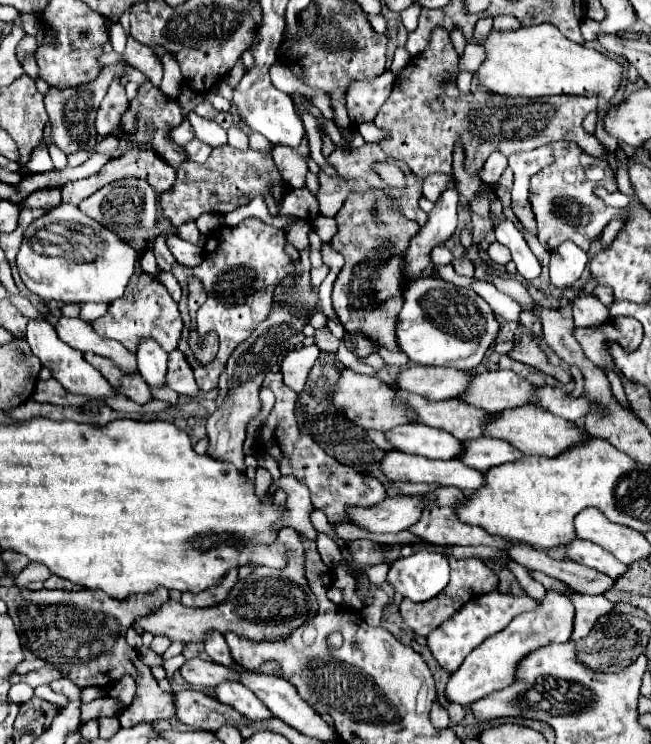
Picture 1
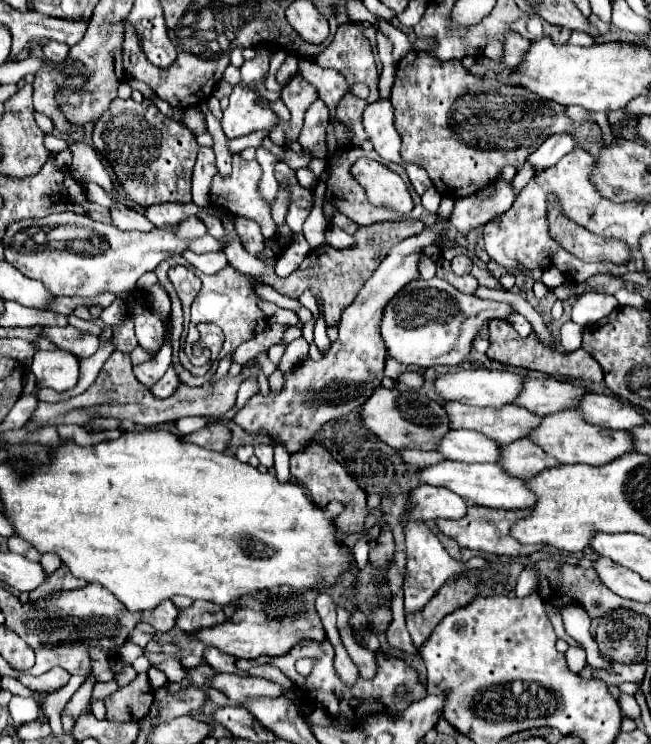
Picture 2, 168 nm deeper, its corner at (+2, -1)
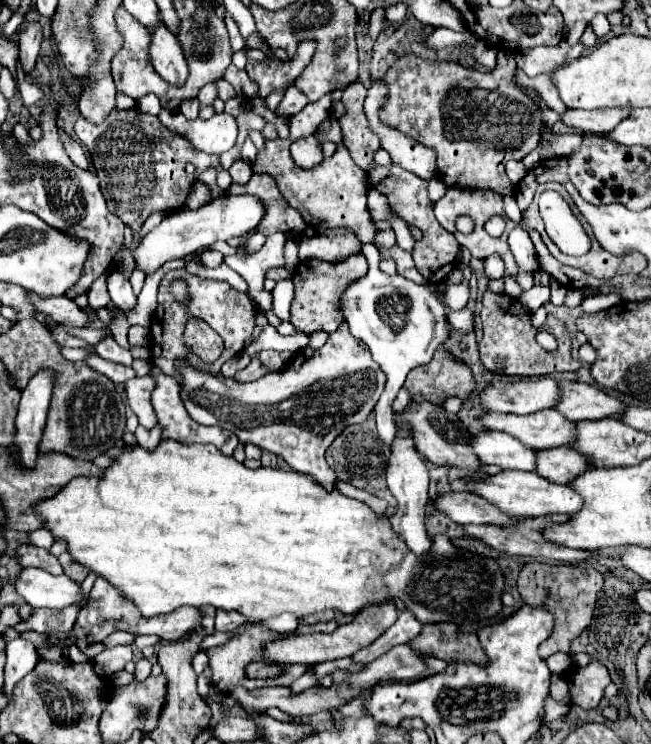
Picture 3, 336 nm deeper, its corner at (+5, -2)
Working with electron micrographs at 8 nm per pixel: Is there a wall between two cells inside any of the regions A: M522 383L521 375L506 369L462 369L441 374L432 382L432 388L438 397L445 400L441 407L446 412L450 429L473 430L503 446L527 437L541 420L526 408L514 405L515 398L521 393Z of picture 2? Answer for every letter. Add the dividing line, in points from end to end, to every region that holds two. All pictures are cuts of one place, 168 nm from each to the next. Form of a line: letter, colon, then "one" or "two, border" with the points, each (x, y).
A: two, border (445, 401), (455, 400), (471, 405), (492, 405), (496, 407), (505, 404), (513, 405)

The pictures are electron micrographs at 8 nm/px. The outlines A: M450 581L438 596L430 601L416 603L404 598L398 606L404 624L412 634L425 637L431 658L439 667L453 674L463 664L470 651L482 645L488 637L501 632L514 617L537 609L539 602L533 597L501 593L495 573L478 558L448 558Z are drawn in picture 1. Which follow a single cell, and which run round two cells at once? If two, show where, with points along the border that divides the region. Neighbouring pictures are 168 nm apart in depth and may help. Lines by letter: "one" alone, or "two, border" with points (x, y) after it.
A: two, border (499, 589), (485, 592), (469, 600), (446, 618), (426, 638)

